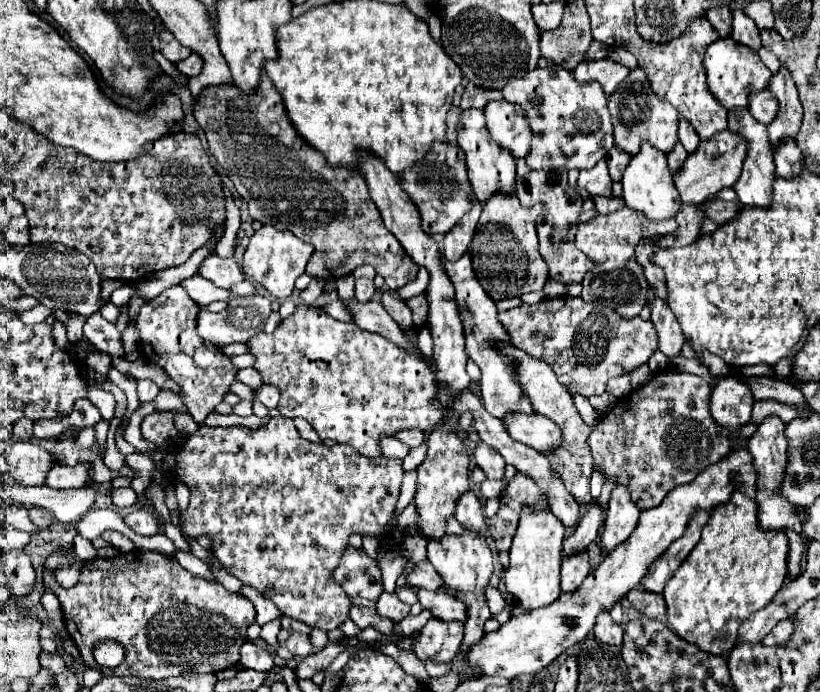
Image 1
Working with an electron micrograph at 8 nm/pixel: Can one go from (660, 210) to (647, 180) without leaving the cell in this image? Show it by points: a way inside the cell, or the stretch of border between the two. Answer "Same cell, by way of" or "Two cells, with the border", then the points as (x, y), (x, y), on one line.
Same cell, by way of (655, 195)

